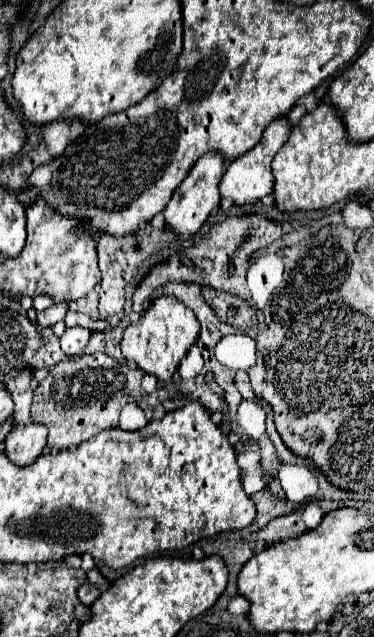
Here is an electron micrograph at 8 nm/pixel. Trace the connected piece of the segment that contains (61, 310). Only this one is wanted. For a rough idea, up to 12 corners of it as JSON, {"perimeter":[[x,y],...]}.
{"perimeter":[[54,303],[38,313],[36,323],[50,327],[62,321],[70,303]]}

